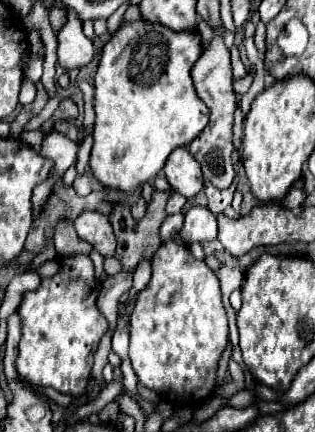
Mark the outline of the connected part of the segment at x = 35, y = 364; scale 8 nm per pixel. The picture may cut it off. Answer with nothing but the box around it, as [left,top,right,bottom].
[16,255,108,397]

